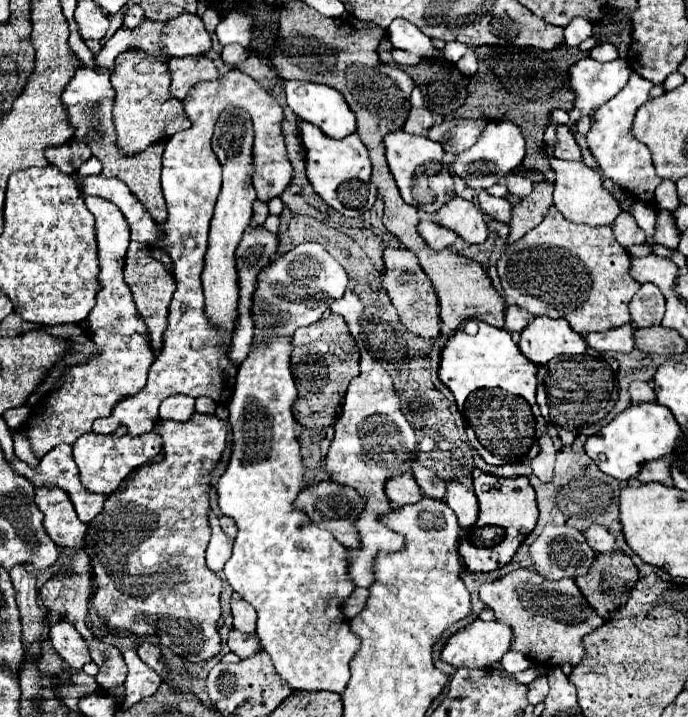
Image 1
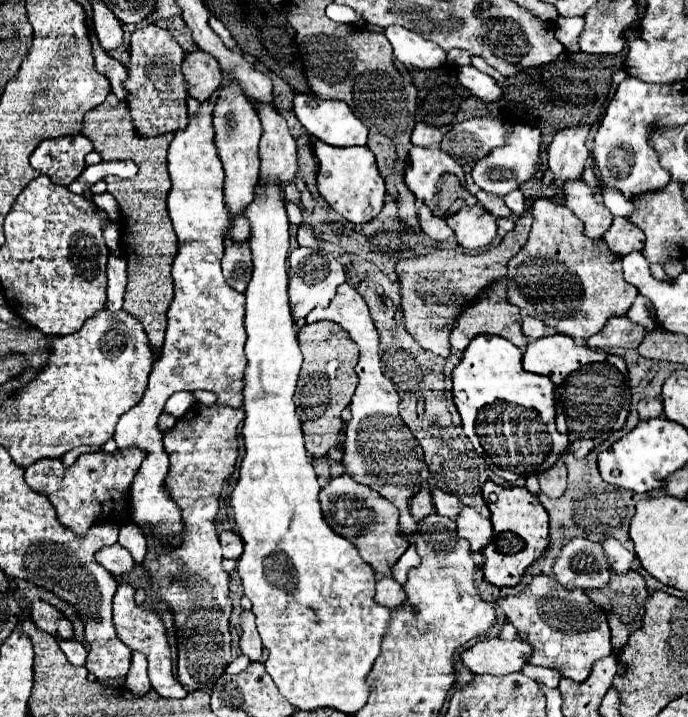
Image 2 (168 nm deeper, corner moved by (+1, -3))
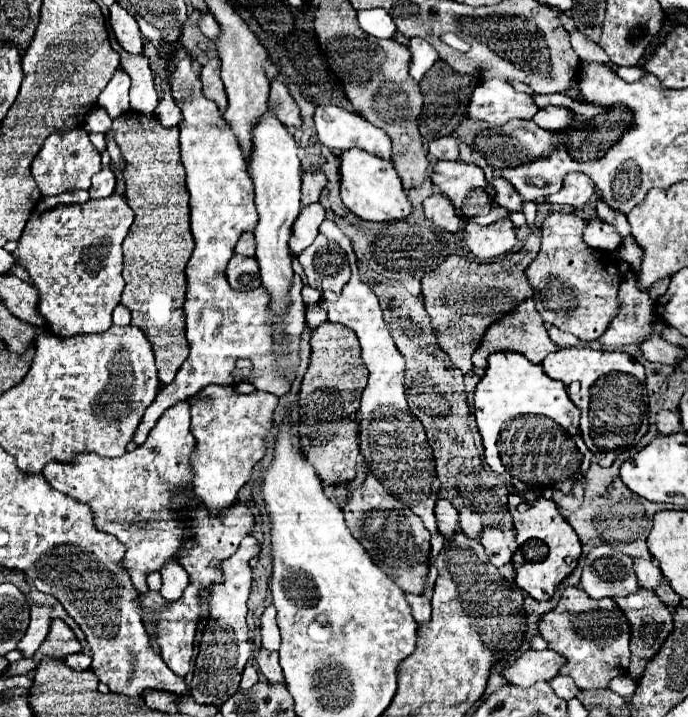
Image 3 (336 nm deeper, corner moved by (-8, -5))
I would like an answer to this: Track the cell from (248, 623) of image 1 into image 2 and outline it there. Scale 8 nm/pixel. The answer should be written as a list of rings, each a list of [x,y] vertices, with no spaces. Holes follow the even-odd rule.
[[[242,611],[240,627],[242,627],[242,633],[240,633],[240,649],[242,649],[242,653],[250,661],[258,661],[260,655],[262,655],[262,641],[258,637],[252,611]]]

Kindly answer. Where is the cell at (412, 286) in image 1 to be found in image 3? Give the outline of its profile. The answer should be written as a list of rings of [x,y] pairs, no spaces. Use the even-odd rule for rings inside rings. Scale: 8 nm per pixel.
[[[535,229],[525,239],[523,249],[515,255],[507,255],[491,263],[475,263],[465,257],[447,257],[435,271],[423,277],[425,309],[439,337],[439,345],[463,373],[473,371],[471,355],[479,347],[491,323],[497,323],[501,317],[513,311],[517,303],[533,297],[533,287],[525,277],[525,269],[537,257],[539,245],[541,233]]]

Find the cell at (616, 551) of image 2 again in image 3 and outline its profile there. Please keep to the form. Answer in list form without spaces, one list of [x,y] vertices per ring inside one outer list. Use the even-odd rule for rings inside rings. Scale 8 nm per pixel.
[[[633,559],[633,561],[635,561],[635,571],[637,571],[637,577],[639,577],[639,585],[643,589],[655,591],[661,585],[661,579],[663,579],[663,573],[657,567],[657,563],[655,561],[645,561],[645,559]]]

